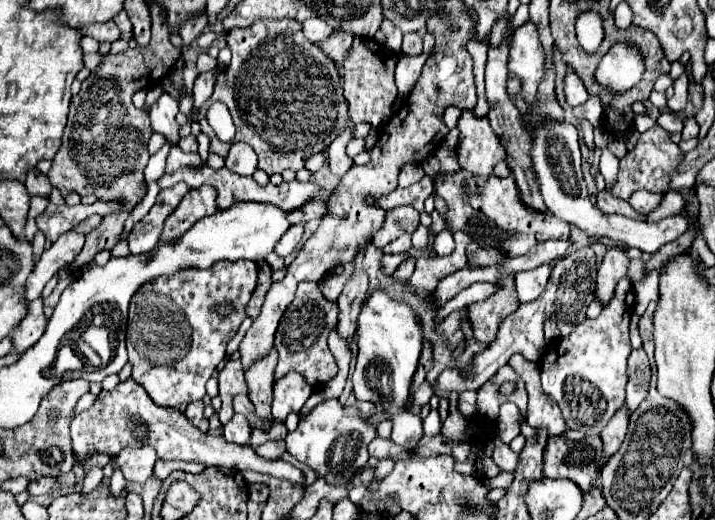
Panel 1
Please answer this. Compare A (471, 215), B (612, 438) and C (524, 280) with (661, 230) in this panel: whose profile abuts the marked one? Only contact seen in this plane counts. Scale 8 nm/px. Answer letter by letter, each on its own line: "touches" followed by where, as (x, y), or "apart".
A: touches (561, 219)
B: apart
C: apart

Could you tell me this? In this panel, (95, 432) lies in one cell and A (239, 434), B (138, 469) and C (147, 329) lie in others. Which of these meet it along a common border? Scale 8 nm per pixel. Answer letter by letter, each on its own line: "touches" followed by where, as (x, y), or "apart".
A: touches (231, 441)
B: touches (141, 446)
C: touches (150, 397)

